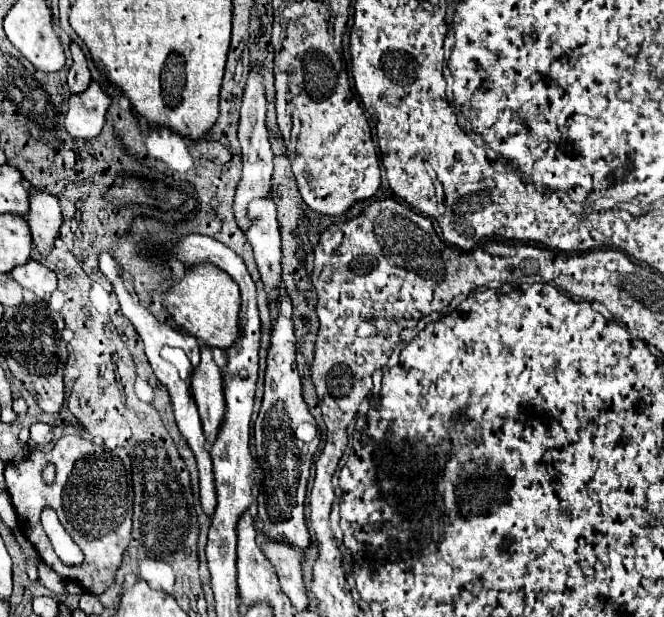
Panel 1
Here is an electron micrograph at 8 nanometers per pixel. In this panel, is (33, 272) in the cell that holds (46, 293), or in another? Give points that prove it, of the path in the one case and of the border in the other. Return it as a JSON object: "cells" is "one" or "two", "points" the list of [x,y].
{"cells":"one","points":[[41,283]]}

